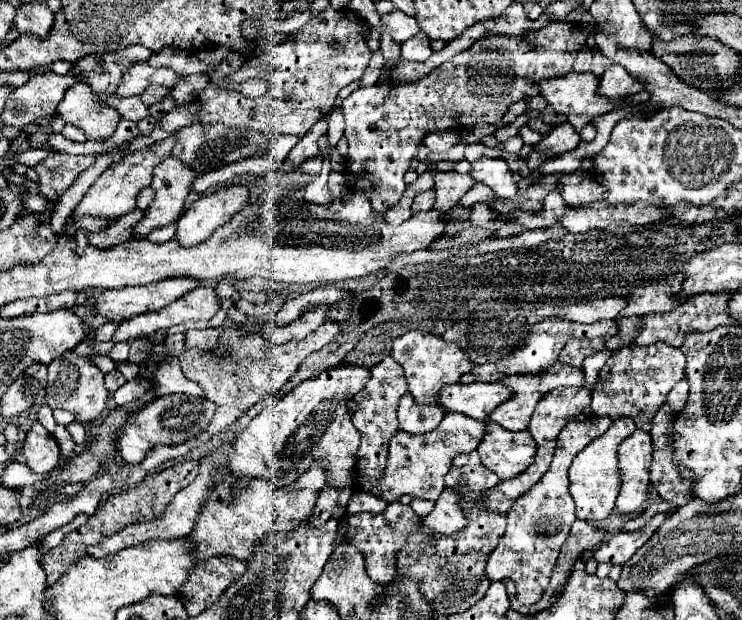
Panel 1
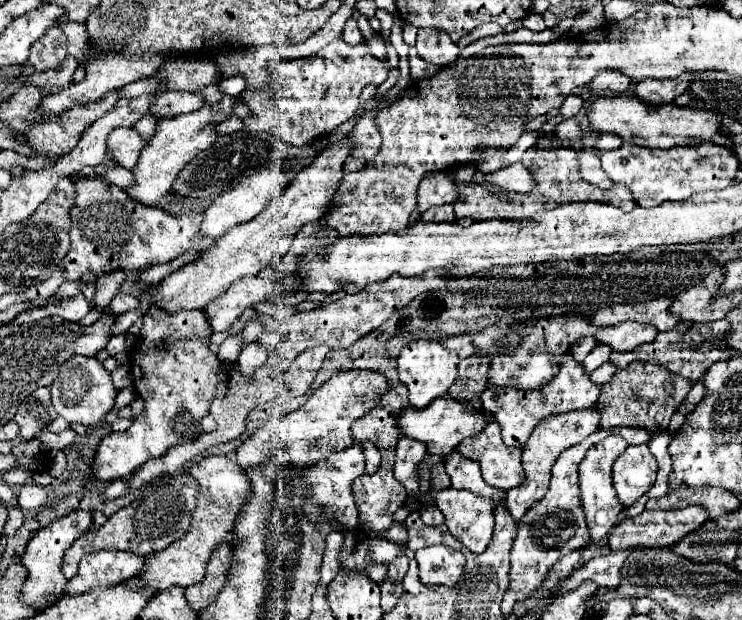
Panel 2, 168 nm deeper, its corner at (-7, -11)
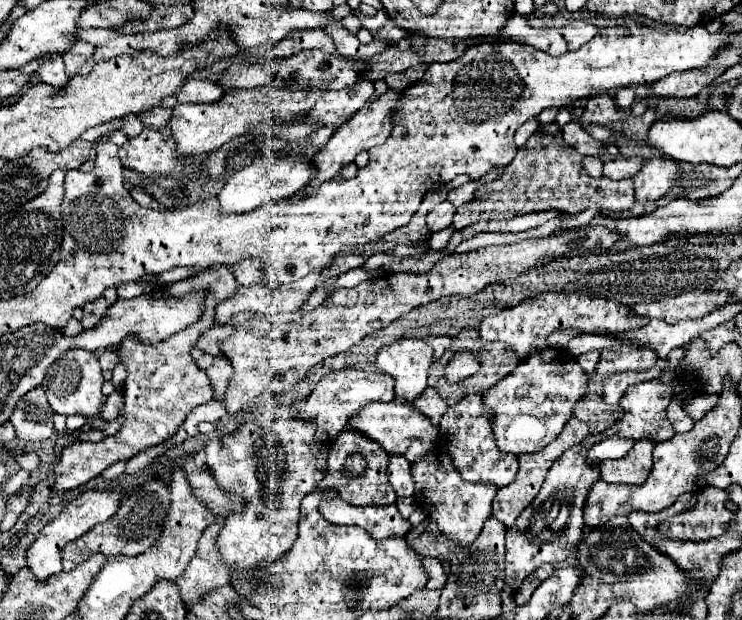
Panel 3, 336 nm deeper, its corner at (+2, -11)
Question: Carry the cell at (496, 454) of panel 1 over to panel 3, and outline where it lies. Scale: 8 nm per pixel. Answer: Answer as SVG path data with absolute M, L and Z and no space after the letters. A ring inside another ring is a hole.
M473 393L461 399L461 403L451 405L447 413L441 417L439 429L441 429L439 447L453 457L455 467L465 481L481 481L481 483L493 483L495 487L505 487L515 479L519 469L517 457L497 449L491 427L491 411L483 405L481 395Z

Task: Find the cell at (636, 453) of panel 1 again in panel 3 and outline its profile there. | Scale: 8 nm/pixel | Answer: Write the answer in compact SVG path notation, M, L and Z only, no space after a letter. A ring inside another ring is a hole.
M651 439L635 441L635 447L623 459L607 459L601 463L601 479L615 483L645 483L651 471L651 453L655 443Z

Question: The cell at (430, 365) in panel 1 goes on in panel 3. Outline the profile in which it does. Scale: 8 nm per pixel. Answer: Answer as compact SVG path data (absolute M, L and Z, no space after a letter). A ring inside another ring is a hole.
M399 339L377 351L377 369L395 379L395 395L411 403L427 387L433 349L421 339Z

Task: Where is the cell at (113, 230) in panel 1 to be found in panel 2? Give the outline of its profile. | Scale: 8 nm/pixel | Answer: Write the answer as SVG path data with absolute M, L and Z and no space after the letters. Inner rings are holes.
M114 269L106 275L98 275L96 277L96 295L94 295L96 307L106 309L108 303L112 301L112 297L118 293L122 283L124 283L124 271L118 271L118 269Z

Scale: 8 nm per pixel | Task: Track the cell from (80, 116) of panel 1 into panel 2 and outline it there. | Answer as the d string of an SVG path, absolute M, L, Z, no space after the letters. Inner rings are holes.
M116 127L108 135L108 151L126 169L134 167L142 147L144 147L144 143L142 143L140 135L130 127Z

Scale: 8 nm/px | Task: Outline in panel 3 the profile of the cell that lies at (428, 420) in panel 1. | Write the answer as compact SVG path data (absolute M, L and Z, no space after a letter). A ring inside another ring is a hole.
M391 457L387 469L389 481L397 493L397 497L411 497L413 495L413 477L411 477L411 463L407 459Z

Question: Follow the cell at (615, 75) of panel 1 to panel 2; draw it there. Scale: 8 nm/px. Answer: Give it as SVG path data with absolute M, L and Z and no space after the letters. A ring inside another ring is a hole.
M690 73L678 79L642 79L634 87L634 95L640 97L644 103L664 105L664 103L672 103L674 97L688 91L690 81L692 81Z

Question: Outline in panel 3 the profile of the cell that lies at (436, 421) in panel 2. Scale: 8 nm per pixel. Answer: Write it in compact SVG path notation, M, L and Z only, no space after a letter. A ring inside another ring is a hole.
M369 403L365 407L361 407L361 411L357 411L345 425L345 429L349 431L359 431L361 435L365 435L367 439L379 443L387 455L401 455L405 457L409 463L419 461L425 453L429 453L437 439L439 439L439 427L433 427L429 423L429 419L417 415L417 411L413 411L413 407L409 403Z

